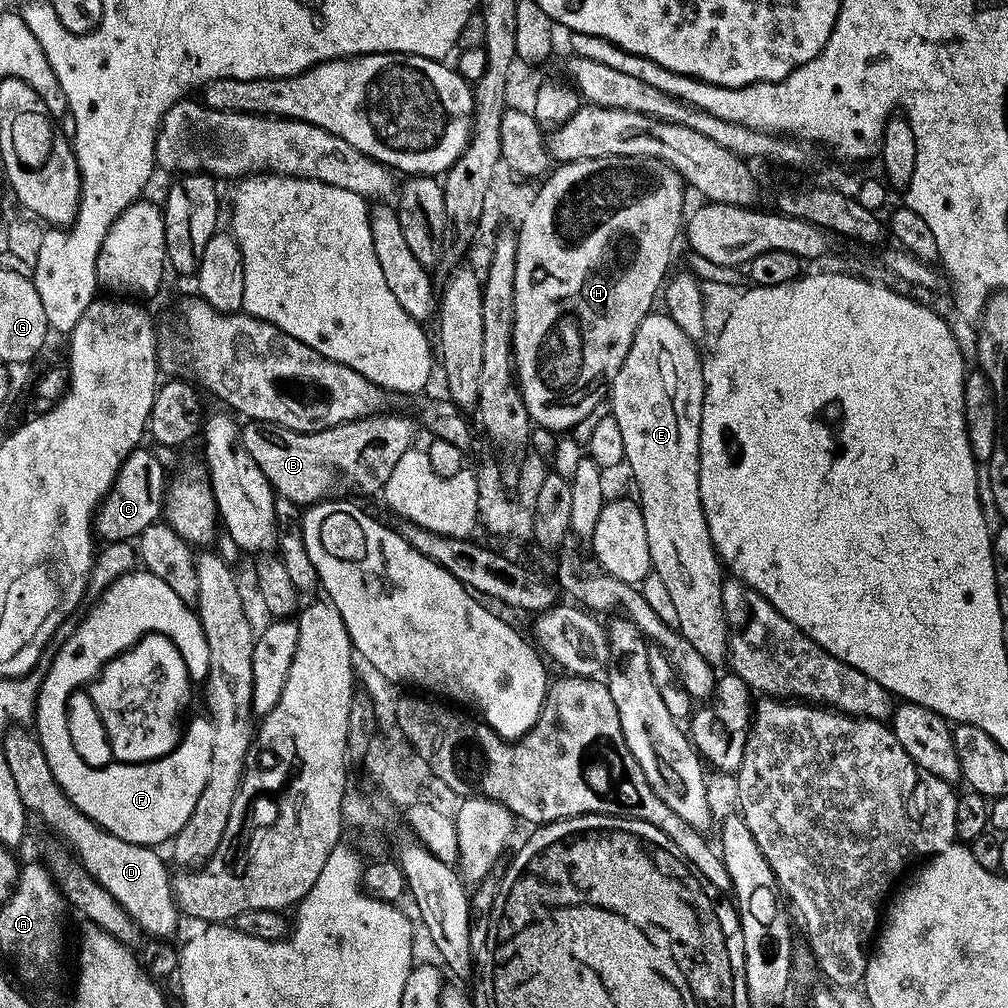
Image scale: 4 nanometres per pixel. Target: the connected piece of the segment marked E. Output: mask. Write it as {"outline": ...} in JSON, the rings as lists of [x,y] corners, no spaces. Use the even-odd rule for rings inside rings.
{"outline":[[[653,310],[649,312],[646,318],[642,318],[642,322],[638,326],[638,330],[634,334],[634,342],[630,342],[630,350],[626,354],[626,362],[622,362],[622,370],[618,370],[618,374],[614,379],[612,379],[610,385],[610,401],[612,400],[612,408],[610,408],[610,414],[618,422],[618,427],[620,433],[622,434],[622,450],[624,451],[624,464],[626,468],[632,471],[632,476],[636,479],[636,488],[640,491],[640,496],[638,495],[638,503],[640,509],[642,510],[642,522],[646,522],[646,539],[650,542],[650,562],[652,563],[652,570],[658,574],[658,578],[662,578],[663,584],[666,585],[670,598],[674,602],[674,607],[678,614],[678,622],[675,627],[680,633],[686,638],[686,642],[691,642],[694,646],[694,650],[698,650],[698,654],[702,654],[702,658],[706,658],[706,662],[713,666],[723,665],[728,658],[728,617],[724,614],[724,603],[722,602],[722,590],[724,589],[725,577],[720,576],[722,573],[722,565],[719,556],[716,555],[716,548],[712,544],[712,539],[710,538],[710,530],[706,526],[706,514],[702,510],[702,502],[700,501],[700,495],[698,494],[698,470],[700,469],[700,423],[702,422],[702,406],[704,405],[704,370],[705,365],[702,363],[702,356],[700,360],[700,352],[696,349],[697,345],[693,340],[687,336],[682,330],[682,326],[678,326],[678,322],[674,322],[664,310]]]}

